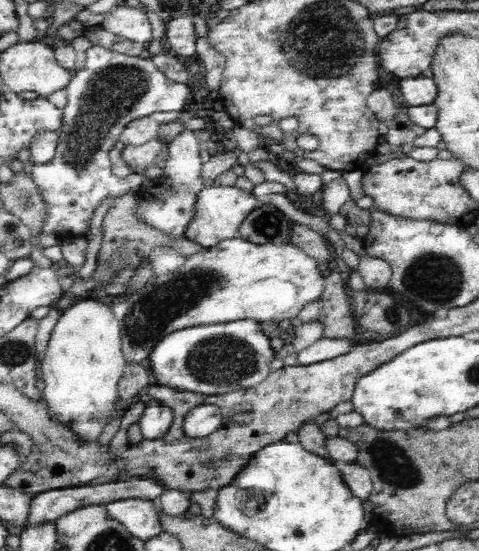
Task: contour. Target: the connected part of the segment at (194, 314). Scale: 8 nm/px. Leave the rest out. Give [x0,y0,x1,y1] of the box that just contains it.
[112,236,325,363]

